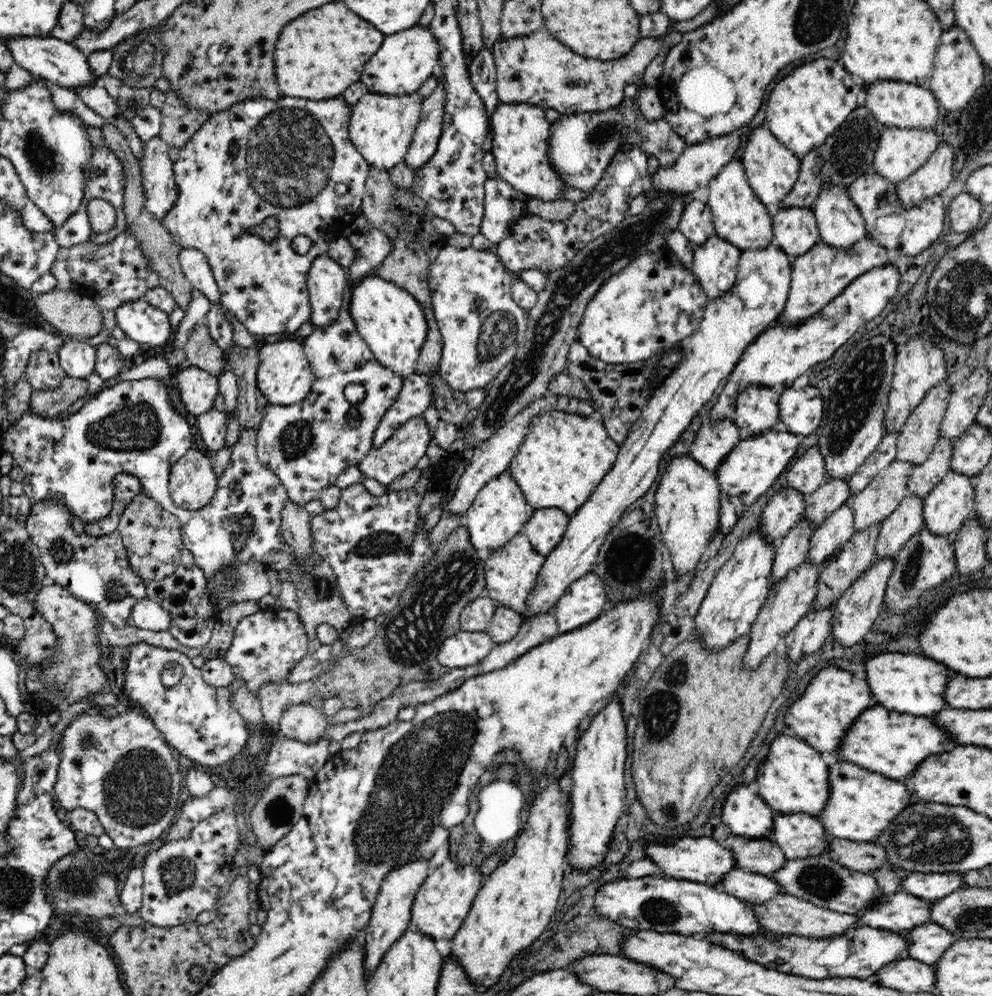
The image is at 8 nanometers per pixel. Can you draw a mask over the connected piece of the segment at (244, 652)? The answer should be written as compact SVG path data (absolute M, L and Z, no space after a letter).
M279 608L277 610L258 611L254 614L245 616L240 622L238 622L236 630L233 634L233 640L231 646L226 650L224 657L230 668L232 669L232 675L234 679L238 679L244 683L244 687L259 698L259 690L266 683L290 683L287 680L287 676L290 671L302 660L302 658L308 656L308 640L306 632L304 631L304 625L301 618L290 609Z

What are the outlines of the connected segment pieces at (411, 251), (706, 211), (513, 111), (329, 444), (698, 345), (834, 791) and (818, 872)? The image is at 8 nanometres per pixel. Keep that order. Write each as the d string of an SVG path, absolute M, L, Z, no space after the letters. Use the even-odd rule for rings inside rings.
M370 165L366 192L362 199L360 214L364 215L378 230L386 233L392 241L390 254L382 261L378 268L378 277L393 282L396 286L408 291L420 303L428 332L426 340L415 365L418 376L430 377L432 372L438 371L442 355L442 335L438 331L438 323L432 312L430 287L428 287L428 270L436 260L439 248L447 239L432 226L431 213L427 202L420 198L414 187L403 188L392 181L390 169L384 170Z
M692 199L684 207L678 229L694 246L701 245L714 236L713 218L708 204Z
M498 103L492 116L489 118L491 125L493 152L496 160L497 174L504 179L510 186L520 191L526 199L537 198L541 202L554 202L563 199L563 194L570 188L560 178L560 175L552 167L549 159L549 138L551 123L544 117L544 109L538 106L522 103Z
M349 277L348 279L349 283L345 288L338 318L330 326L315 327L312 334L302 340L315 377L310 394L302 402L293 405L268 404L257 430L256 452L260 462L282 481L289 501L304 508L312 500L320 500L322 490L334 485L342 471L348 467L357 466L368 454L372 449L372 436L382 421L384 412L398 398L403 386L403 379L399 374L385 369L359 335L348 308L352 288L359 278ZM349 384L359 384L366 389L364 399L357 404L349 402L344 395L344 390Z
M772 245L765 249L745 250L741 253L734 286L728 293L720 298L710 300L706 305L698 330L681 341L685 353L682 364L654 390L654 395L642 409L640 418L634 422L630 433L626 434L624 442L619 444L614 466L602 478L590 499L570 516L571 519L564 536L554 547L554 550L550 551L538 573L534 588L527 598L527 616L523 620L538 614L538 612L550 610L566 592L571 582L591 572L592 567L597 562L600 547L610 531L618 524L626 509L630 505L634 505L634 502L642 499L650 492L650 488L657 485L662 474L660 467L662 459L666 456L666 451L679 441L684 431L688 430L692 420L698 416L698 411L706 406L722 380L732 374L736 364L742 360L746 347L750 346L750 343L753 343L759 334L772 326L784 310L791 282L791 263L791 258L786 256L782 249Z
M837 762L829 768L830 800L818 819L828 836L852 842L878 842L890 822L910 806L910 792L902 782L872 774L852 762Z
M826 855L816 858L802 858L798 860L788 859L784 868L771 876L782 890L791 896L810 902L815 906L832 910L839 914L850 914L860 916L872 906L880 902L883 893L878 881L871 873L854 872L841 866L838 862L828 859Z

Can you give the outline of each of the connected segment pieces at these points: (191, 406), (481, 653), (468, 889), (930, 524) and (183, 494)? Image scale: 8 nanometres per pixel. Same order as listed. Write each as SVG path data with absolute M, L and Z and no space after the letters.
M196 366L180 372L176 383L182 397L181 406L195 417L200 417L212 409L214 400L220 394L217 378Z
M458 631L454 636L446 638L438 651L438 662L446 668L464 668L482 662L495 642L487 632Z
M447 859L420 885L412 906L411 928L434 939L434 942L452 940L464 919L468 917L480 890L480 884L482 884L480 872L476 872L472 866L458 866L456 862Z
M950 470L923 500L923 527L942 537L956 535L964 523L974 517L975 493L970 480Z
M190 450L172 465L169 476L170 497L178 507L201 511L213 500L217 480L210 458L198 450Z

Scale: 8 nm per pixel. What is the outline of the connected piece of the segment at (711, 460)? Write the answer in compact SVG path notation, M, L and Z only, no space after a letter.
M730 420L703 424L694 439L690 456L717 476L722 461L738 446L742 436L742 430Z

